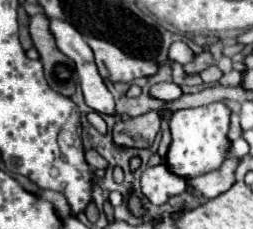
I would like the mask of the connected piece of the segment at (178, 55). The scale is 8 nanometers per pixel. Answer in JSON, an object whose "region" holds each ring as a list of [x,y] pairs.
{"region":[[[175,41],[175,43],[171,45],[167,57],[169,57],[169,61],[175,61],[175,63],[185,65],[185,63],[189,63],[195,55],[193,55],[193,51],[191,51],[183,41]]]}

